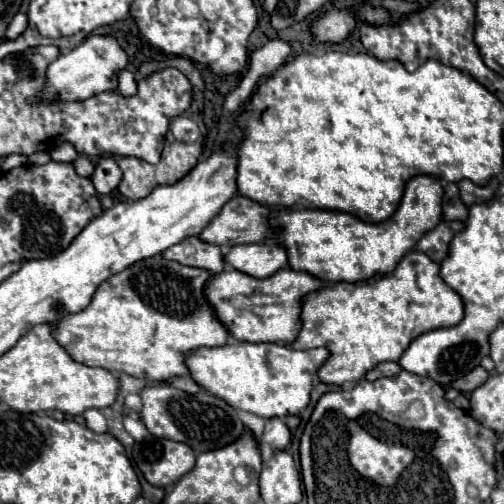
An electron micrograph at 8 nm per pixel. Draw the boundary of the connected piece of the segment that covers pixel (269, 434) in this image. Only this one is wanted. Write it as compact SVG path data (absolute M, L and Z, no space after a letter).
M270 418L266 420L266 430L260 440L270 444L272 450L284 450L290 444L290 430L280 418Z

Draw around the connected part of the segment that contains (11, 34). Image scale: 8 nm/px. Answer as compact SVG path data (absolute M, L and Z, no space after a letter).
M20 12L20 14L14 16L12 24L8 26L8 30L6 30L6 38L8 38L8 40L16 40L26 28L28 28L28 18L26 18L26 14Z

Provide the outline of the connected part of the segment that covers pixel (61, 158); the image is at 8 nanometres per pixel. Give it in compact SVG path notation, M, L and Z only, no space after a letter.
M62 144L62 146L54 148L54 150L50 152L50 156L52 156L52 160L56 160L56 162L74 162L74 160L78 158L78 152L76 152L76 148L74 148L72 144Z

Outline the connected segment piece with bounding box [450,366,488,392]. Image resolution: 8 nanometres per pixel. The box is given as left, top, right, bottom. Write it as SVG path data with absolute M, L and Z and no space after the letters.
M476 366L472 372L468 372L466 376L450 382L450 388L456 388L458 392L472 392L476 390L484 380L488 378L488 372L482 366Z

